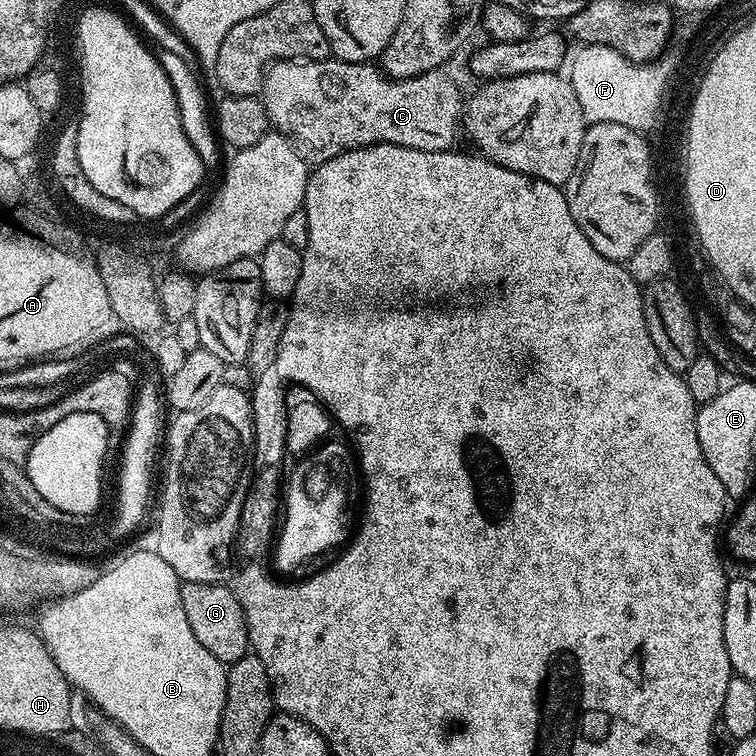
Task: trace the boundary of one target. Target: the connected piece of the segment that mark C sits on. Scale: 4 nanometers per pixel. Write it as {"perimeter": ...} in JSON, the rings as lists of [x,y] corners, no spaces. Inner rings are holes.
{"perimeter":[[[329,58],[327,60],[277,60],[265,71],[262,77],[262,103],[265,113],[268,116],[269,125],[280,135],[284,136],[289,142],[296,147],[298,154],[309,165],[325,164],[330,158],[334,158],[343,152],[349,152],[355,148],[365,148],[371,144],[393,144],[394,146],[406,146],[414,150],[426,150],[427,152],[447,152],[455,149],[456,135],[462,132],[462,113],[466,103],[465,97],[460,97],[460,92],[456,89],[456,84],[448,76],[443,76],[443,71],[437,70],[418,74],[416,77],[408,77],[405,80],[392,79],[387,76],[375,63],[355,64],[354,62],[346,62],[345,60],[337,60]]]}

